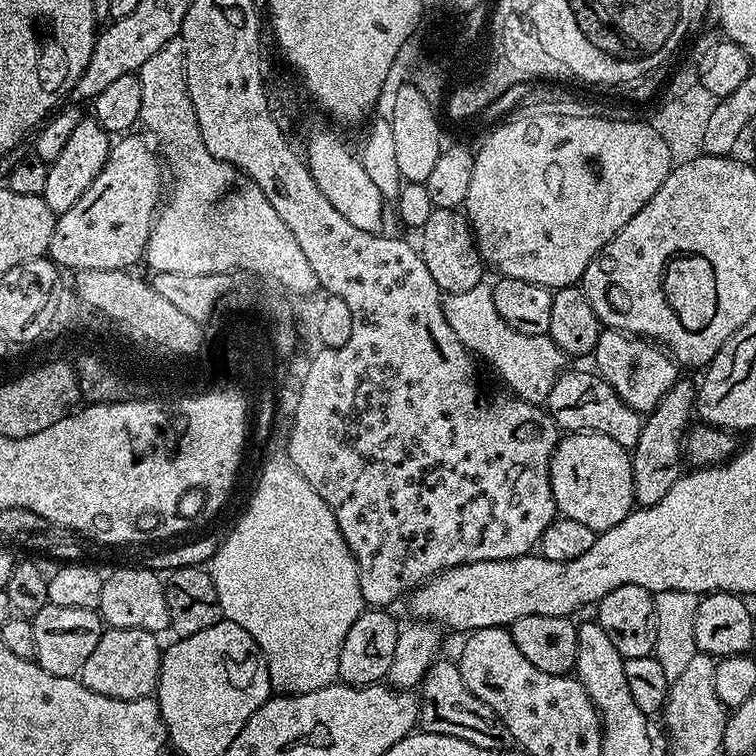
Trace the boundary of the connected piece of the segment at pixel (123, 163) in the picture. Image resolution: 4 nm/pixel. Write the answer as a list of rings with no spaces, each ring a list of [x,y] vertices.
[[[124,134],[119,137],[120,140],[111,145],[108,150],[108,161],[102,166],[102,170],[98,174],[98,178],[94,178],[94,182],[90,182],[90,186],[82,194],[82,198],[78,198],[78,202],[74,202],[74,206],[70,206],[70,210],[59,213],[56,217],[56,225],[54,226],[54,234],[50,234],[50,246],[48,247],[48,256],[53,262],[59,264],[61,269],[75,270],[76,272],[84,270],[100,270],[100,271],[118,271],[120,269],[131,269],[131,264],[136,264],[145,259],[147,250],[147,239],[150,238],[152,223],[158,215],[158,205],[162,200],[162,192],[160,196],[160,168],[162,172],[162,164],[158,159],[157,153],[148,149],[148,144],[140,136],[135,134]]]

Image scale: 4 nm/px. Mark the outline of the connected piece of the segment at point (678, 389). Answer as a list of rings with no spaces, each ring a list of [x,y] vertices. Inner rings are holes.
[[[684,378],[677,379],[675,386],[658,402],[653,412],[647,413],[642,430],[638,434],[638,442],[630,450],[632,458],[632,481],[634,482],[634,501],[639,507],[654,506],[666,494],[670,494],[670,486],[682,475],[682,441],[690,427],[696,407],[695,383]]]

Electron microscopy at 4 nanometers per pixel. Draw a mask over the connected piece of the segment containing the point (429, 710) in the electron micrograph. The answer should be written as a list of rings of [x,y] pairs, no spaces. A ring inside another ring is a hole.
[[[437,659],[424,676],[424,681],[418,685],[419,727],[425,732],[462,738],[462,742],[470,742],[486,750],[503,753],[508,747],[513,747],[510,730],[506,730],[504,723],[496,717],[494,710],[490,710],[490,706],[486,706],[486,702],[482,702],[482,698],[478,698],[468,689],[459,667],[453,661],[451,664],[444,659]]]

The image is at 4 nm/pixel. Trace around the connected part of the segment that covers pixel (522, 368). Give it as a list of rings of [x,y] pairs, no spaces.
[[[481,282],[465,292],[449,292],[443,297],[443,301],[446,322],[450,322],[450,330],[458,334],[464,347],[481,361],[486,360],[496,370],[504,379],[504,384],[508,387],[505,389],[511,395],[519,396],[521,400],[528,400],[537,406],[543,405],[554,382],[565,371],[564,351],[547,335],[522,334],[511,328],[494,306],[491,283]]]

